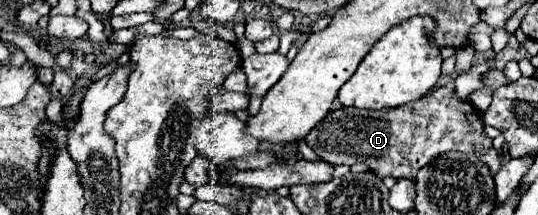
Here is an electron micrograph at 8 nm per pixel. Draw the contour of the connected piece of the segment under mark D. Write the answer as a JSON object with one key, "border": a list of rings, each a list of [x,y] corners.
{"border":[[[452,82],[428,92],[428,96],[412,104],[402,104],[398,108],[332,110],[306,136],[306,144],[330,164],[352,166],[356,162],[364,162],[378,178],[394,176],[408,180],[414,180],[418,170],[438,154],[458,150],[471,158],[481,159],[493,148],[492,142],[484,134],[484,114],[470,102],[456,98]]]}

